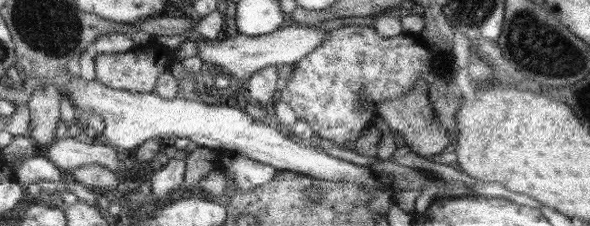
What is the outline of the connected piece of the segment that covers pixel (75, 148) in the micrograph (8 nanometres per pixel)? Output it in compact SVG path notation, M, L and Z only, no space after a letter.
M70 137L48 145L47 157L62 170L69 171L97 163L117 173L120 165L118 153L112 146L83 143Z

